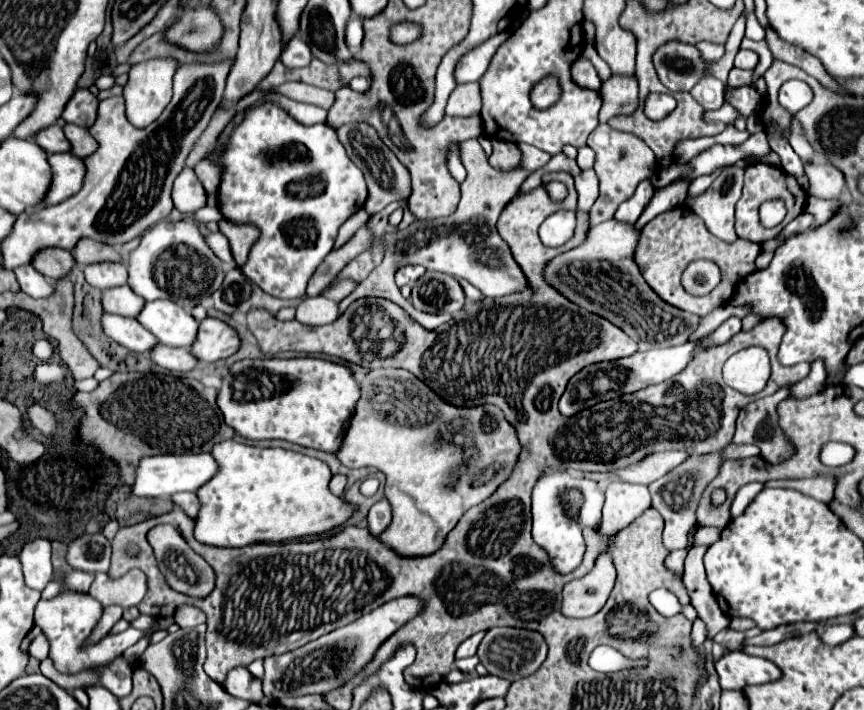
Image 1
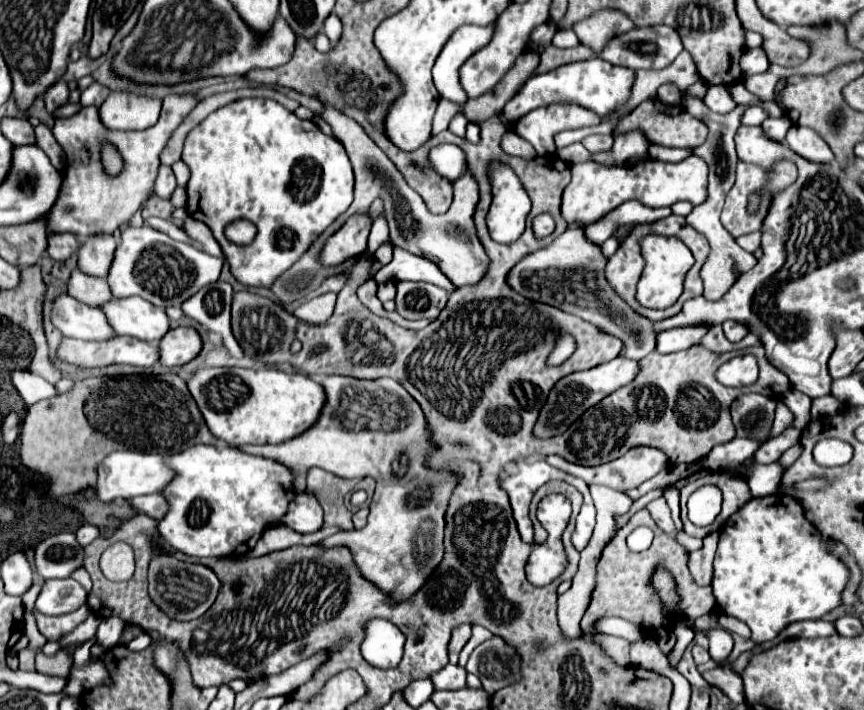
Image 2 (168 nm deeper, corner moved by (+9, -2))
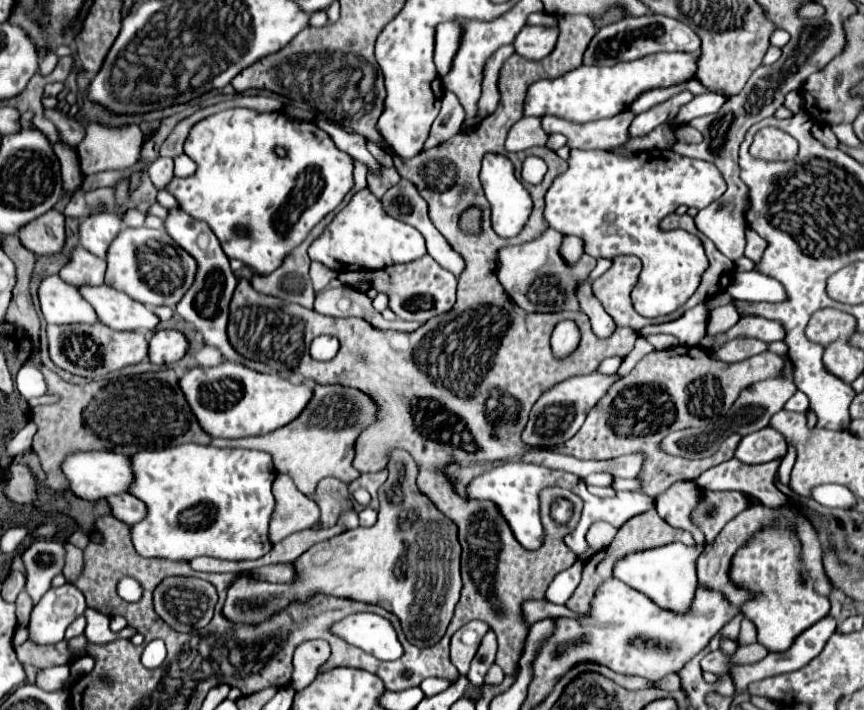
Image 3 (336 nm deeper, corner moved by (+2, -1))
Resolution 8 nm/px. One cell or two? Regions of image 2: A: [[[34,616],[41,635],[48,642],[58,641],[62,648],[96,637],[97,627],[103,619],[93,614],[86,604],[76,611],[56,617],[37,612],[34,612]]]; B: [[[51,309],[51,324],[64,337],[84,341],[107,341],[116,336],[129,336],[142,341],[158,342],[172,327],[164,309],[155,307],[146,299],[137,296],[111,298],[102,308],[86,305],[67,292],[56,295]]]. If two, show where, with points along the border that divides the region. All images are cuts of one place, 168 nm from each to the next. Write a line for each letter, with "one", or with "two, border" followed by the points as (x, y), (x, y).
A: two, border (91, 612), (82, 622), (57, 640)
B: two, border (101, 308), (100, 310), (115, 336)

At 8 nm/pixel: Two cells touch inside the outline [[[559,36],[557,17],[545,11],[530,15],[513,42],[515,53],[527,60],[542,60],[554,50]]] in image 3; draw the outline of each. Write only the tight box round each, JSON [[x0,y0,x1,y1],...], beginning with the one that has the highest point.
[[527,11,558,28],[513,25,559,60]]

